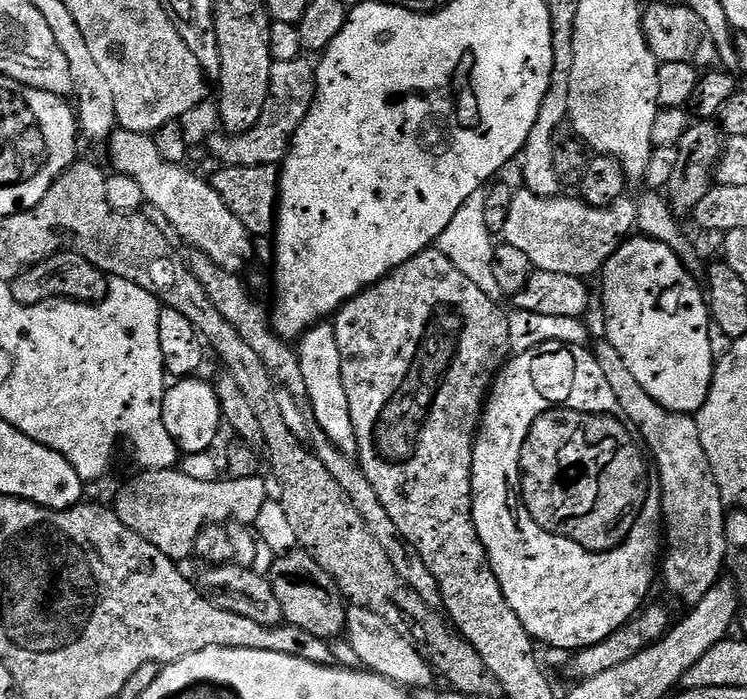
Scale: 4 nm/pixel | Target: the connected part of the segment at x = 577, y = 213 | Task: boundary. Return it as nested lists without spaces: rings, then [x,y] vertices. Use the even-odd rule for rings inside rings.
[[[525,188],[517,189],[511,198],[506,225],[500,234],[506,244],[517,247],[529,258],[533,269],[539,272],[545,270],[554,274],[567,274],[584,280],[594,273],[597,275],[603,269],[604,263],[633,233],[637,222],[637,201],[625,194],[600,208],[586,203],[579,197],[570,198],[567,195],[540,196]]]

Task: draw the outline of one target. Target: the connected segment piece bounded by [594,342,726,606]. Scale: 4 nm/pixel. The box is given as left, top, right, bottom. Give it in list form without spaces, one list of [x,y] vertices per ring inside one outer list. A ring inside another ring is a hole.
[[[601,342],[594,348],[598,366],[602,366],[602,374],[606,374],[606,382],[610,382],[610,390],[614,390],[614,398],[618,398],[618,406],[626,410],[626,418],[634,422],[638,434],[644,439],[644,447],[648,449],[656,466],[656,475],[660,478],[660,515],[662,532],[666,537],[666,547],[662,552],[662,580],[664,584],[687,606],[695,606],[710,590],[710,586],[722,579],[724,572],[724,555],[726,554],[726,538],[724,537],[724,518],[726,501],[720,491],[718,482],[710,470],[710,462],[706,458],[706,450],[702,450],[702,442],[698,438],[698,426],[691,415],[683,412],[671,412],[664,408],[642,386],[638,386],[638,378],[630,374],[626,362],[622,362],[622,354],[614,350],[614,346]]]

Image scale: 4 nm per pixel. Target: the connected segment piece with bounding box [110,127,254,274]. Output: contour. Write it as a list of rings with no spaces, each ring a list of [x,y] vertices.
[[[117,127],[110,137],[111,144],[112,164],[116,167],[113,169],[119,175],[134,178],[134,182],[138,182],[138,186],[142,186],[145,201],[158,206],[159,210],[166,214],[170,226],[177,231],[179,239],[183,243],[189,244],[189,249],[206,254],[206,258],[210,258],[210,262],[222,266],[227,272],[240,274],[247,269],[253,259],[252,244],[254,244],[254,238],[246,230],[246,226],[242,226],[242,222],[238,222],[238,218],[234,218],[230,206],[226,206],[226,202],[222,202],[222,198],[218,198],[218,194],[212,189],[211,183],[205,177],[203,180],[202,177],[187,172],[187,167],[166,162],[166,158],[162,158],[162,154],[158,154],[158,146],[151,135],[132,133],[130,130]]]

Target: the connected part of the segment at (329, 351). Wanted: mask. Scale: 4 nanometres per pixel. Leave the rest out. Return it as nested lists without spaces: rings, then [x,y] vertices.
[[[321,322],[308,329],[298,341],[298,355],[302,366],[302,378],[306,378],[306,394],[312,407],[311,419],[315,427],[330,438],[341,454],[356,456],[356,435],[350,419],[350,402],[346,399],[346,386],[342,386],[342,354],[338,354],[336,329],[331,323]]]

